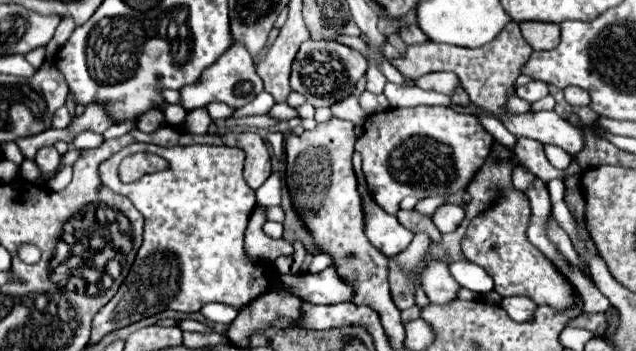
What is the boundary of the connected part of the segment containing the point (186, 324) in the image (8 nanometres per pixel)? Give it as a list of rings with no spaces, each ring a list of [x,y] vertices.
[[[188,318],[180,319],[178,327],[181,328],[182,331],[196,331],[203,333],[211,331],[206,324]]]

